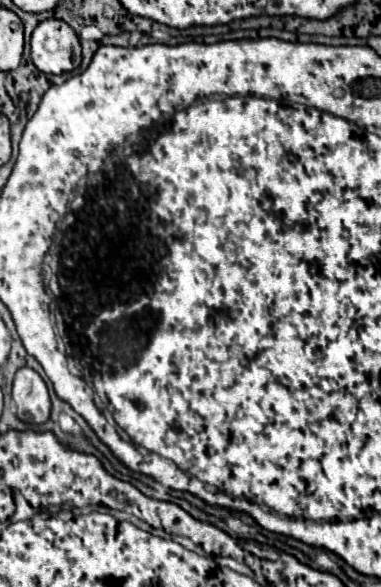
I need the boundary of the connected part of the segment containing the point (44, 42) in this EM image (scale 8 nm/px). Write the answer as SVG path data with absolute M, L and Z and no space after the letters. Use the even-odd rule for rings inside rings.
M56 18L40 22L32 32L32 62L44 74L72 72L80 66L80 42L76 32Z

